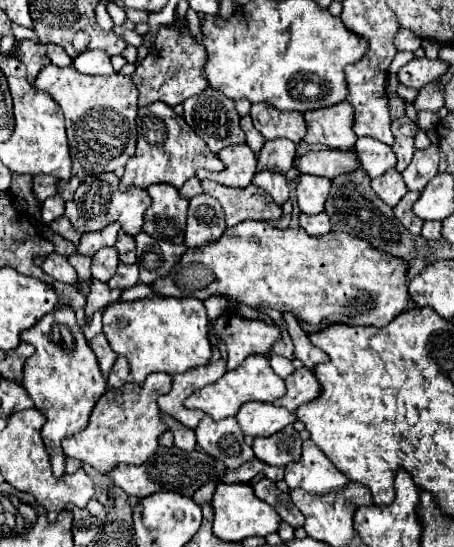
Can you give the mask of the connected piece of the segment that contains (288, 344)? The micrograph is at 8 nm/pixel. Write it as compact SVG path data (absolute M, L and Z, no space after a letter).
M281 331L281 334L282 340L274 344L274 348L272 348L272 352L270 352L270 354L280 354L280 356L286 356L288 360L294 360L294 344L292 344L292 340L290 340L288 332Z

